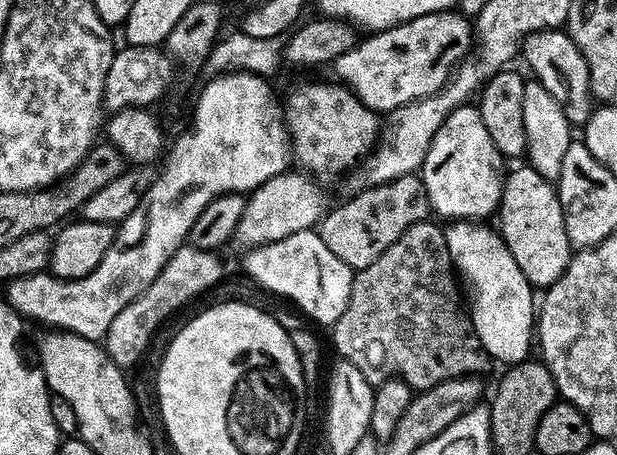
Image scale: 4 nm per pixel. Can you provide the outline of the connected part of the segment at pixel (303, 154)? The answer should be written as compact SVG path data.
M327 80L298 84L287 94L286 100L284 96L286 129L290 131L293 159L297 163L299 160L307 173L318 178L365 161L374 151L380 131L379 113L360 102L346 85Z

